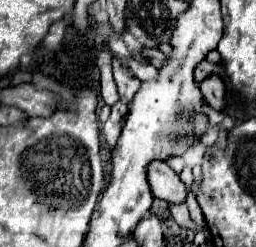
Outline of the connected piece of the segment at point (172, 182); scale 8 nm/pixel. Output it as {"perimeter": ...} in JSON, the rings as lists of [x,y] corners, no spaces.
{"perimeter":[[[152,161],[148,165],[148,183],[154,197],[170,203],[184,203],[186,199],[184,183],[164,161]]]}

